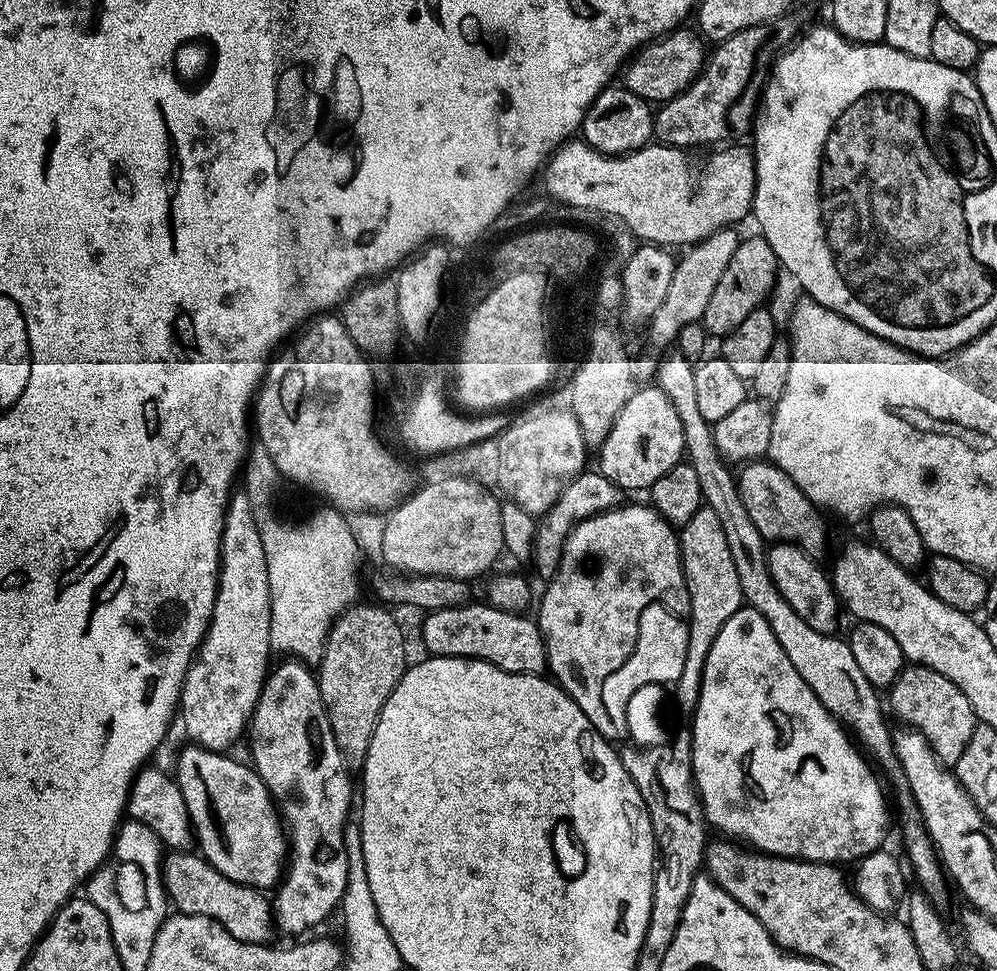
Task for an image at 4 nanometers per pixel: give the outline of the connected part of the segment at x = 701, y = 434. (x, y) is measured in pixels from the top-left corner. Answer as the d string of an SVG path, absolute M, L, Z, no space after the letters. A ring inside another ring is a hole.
M679 354L666 357L661 364L655 365L654 384L662 390L662 394L666 394L666 398L670 398L670 406L674 406L678 419L682 422L687 463L694 466L698 482L702 482L704 504L710 510L714 510L714 514L718 514L718 522L722 522L726 544L730 546L730 558L734 558L738 586L744 595L744 604L758 610L758 614L762 614L762 618L770 622L774 638L778 638L782 650L786 650L786 658L794 662L794 670L802 674L806 686L814 690L814 694L820 699L822 706L826 706L831 716L836 717L858 740L860 738L859 743L870 756L872 754L871 759L888 771L888 776L896 787L896 804L900 807L900 820L904 823L904 848L908 851L912 872L920 883L917 884L919 891L925 892L933 902L940 902L944 896L946 873L937 857L936 848L928 837L928 831L923 826L924 819L914 802L912 791L906 782L906 774L898 762L898 754L892 741L893 729L888 728L889 717L886 715L881 693L870 682L866 682L866 674L862 674L847 639L840 637L839 640L839 635L819 632L814 630L814 626L806 626L806 622L798 618L794 606L790 606L790 602L782 598L778 586L774 586L774 578L770 578L768 565L769 545L764 536L758 534L758 526L754 526L746 506L742 506L733 469L718 454L713 440L712 425L706 422L706 418L702 418L698 410L693 363Z

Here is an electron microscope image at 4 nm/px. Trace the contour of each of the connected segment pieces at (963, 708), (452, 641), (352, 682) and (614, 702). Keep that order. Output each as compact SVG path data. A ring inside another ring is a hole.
M909 663L893 682L886 700L890 705L891 715L896 715L901 725L920 732L945 766L955 766L958 758L962 758L962 750L966 750L966 742L970 742L970 734L974 734L978 721L966 694L962 694L962 690L958 690L958 686L950 682L950 678L942 678L938 670Z
M469 602L460 608L447 608L427 613L423 617L424 625L420 628L420 636L424 639L425 653L434 656L466 656L469 660L485 660L507 672L524 672L535 676L545 671L548 659L544 649L544 635L540 633L540 625L535 619L514 612L504 612L493 608L487 602Z
M364 603L353 604L334 621L318 665L320 697L328 711L334 742L352 766L363 765L382 706L406 671L404 632L399 622L387 607Z
M656 601L642 610L639 618L638 638L630 658L602 684L602 702L610 718L613 735L628 736L626 712L629 698L638 689L648 684L668 686L676 683L685 665L686 650L689 646L687 621L665 603Z

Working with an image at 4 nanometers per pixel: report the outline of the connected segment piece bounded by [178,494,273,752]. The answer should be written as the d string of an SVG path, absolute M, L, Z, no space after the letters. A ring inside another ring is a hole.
M246 494L233 495L222 541L220 590L212 624L180 691L178 712L181 717L184 715L184 732L191 743L212 752L224 752L239 736L241 739L245 735L270 671L271 601L266 550L262 550L250 498Z

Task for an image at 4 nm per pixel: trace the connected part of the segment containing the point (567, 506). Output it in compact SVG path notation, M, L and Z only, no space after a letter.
M585 470L564 487L562 494L558 494L558 502L550 506L550 510L539 517L534 542L532 543L531 567L536 567L536 572L544 582L552 579L560 570L562 550L568 535L572 533L572 525L581 520L596 516L599 512L608 512L617 507L622 500L622 489L610 478L606 478L598 470Z

